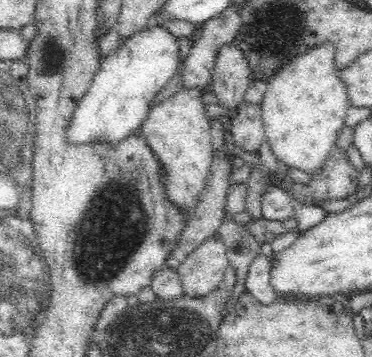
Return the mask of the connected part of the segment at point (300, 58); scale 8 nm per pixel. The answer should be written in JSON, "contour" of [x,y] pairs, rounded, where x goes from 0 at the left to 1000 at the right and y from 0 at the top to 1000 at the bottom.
{"contour":[[[874,115],[825,132],[817,148],[798,148],[774,176],[755,182],[704,241],[710,272],[699,319],[710,384],[763,473],[769,465],[793,468],[831,490],[847,487],[874,465],[874,448],[884,448],[884,431],[906,409],[909,373],[927,353],[941,283],[895,168],[895,120]]]}

